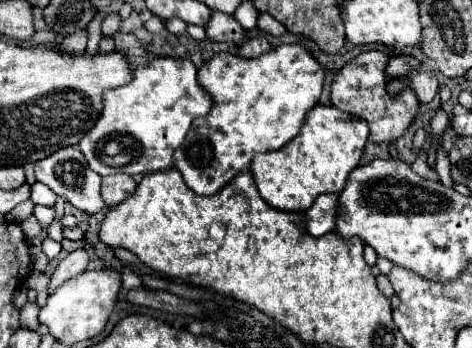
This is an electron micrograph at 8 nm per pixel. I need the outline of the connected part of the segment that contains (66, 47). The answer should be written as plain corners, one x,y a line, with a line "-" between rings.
76,30
74,34
66,36
66,38
58,44
58,50
60,50
62,54
82,54
82,50
86,48
86,40
88,40
86,30

